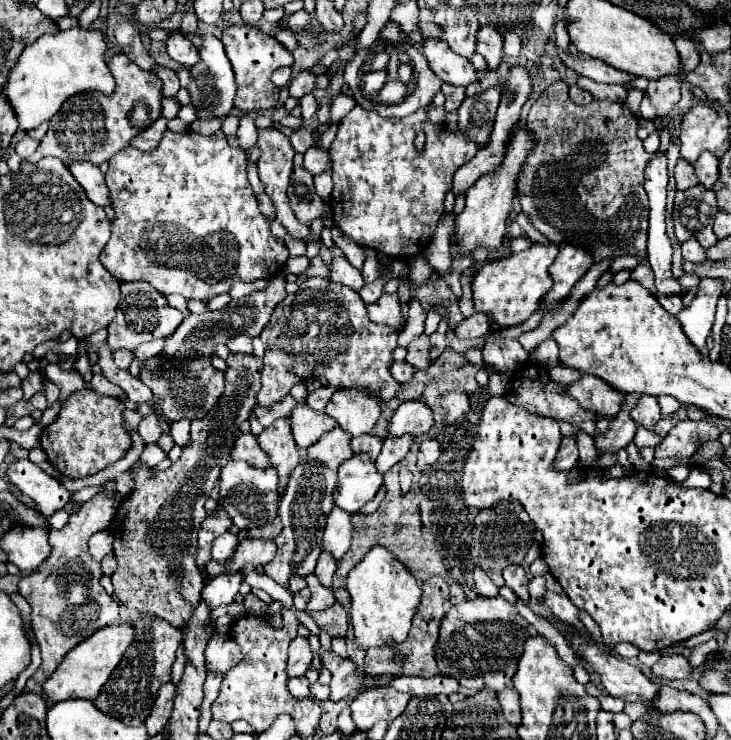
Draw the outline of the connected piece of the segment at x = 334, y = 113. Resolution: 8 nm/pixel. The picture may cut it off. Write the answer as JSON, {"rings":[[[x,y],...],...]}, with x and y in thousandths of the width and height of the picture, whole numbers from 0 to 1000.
{"rings":[[[469,126],[456,128],[456,131],[453,131],[453,158],[456,158],[456,166],[461,169],[486,142],[488,142],[488,139],[486,139],[480,131],[469,128]]]}

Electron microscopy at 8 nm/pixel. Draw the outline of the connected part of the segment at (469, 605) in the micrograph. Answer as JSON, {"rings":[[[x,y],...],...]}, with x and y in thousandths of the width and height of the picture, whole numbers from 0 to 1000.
{"rings":[[[653,807],[620,818],[603,836],[595,888],[601,909],[609,915],[658,915],[674,934],[688,934],[705,909],[724,842],[707,828],[705,818],[683,807]]]}

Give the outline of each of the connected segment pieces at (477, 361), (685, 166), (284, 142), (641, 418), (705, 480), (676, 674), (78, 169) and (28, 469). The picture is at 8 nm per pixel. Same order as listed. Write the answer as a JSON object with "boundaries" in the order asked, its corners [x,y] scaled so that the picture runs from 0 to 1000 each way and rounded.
{"boundaries":[[[[644,469],[644,472],[633,474],[633,482],[636,482],[642,491],[647,491],[647,493],[655,493],[655,496],[663,497],[668,503],[670,503],[670,497],[661,488],[661,482],[658,482],[658,472],[650,472],[650,469]]],[[[929,215],[923,223],[923,247],[926,247],[926,255],[934,255],[934,258],[945,255],[956,247],[948,223],[940,220],[937,215]]],[[[360,174],[354,177],[354,191],[352,191],[352,199],[357,201],[357,212],[352,218],[352,226],[354,226],[354,242],[357,247],[363,250],[363,261],[371,266],[376,282],[379,282],[379,299],[404,320],[420,320],[423,315],[423,307],[409,301],[401,282],[395,280],[395,269],[393,269],[393,253],[395,253],[395,236],[398,236],[398,228],[401,228],[401,199],[398,199],[398,191],[395,185],[382,177],[382,174]]],[[[880,534],[877,542],[863,553],[863,566],[877,577],[891,577],[904,566],[904,550],[896,536]]],[[[951,631],[948,636],[945,636],[945,642],[934,650],[934,653],[929,653],[932,658],[956,658],[956,661],[970,661],[970,655],[973,655],[973,645],[970,645],[970,639],[964,636],[964,634],[956,634],[956,631]]],[[[904,885],[904,891],[893,899],[893,912],[899,918],[937,918],[948,909],[940,891],[934,885]]],[[[97,220],[97,223],[92,223],[92,228],[97,231],[97,236],[105,242],[105,247],[116,255],[119,266],[130,277],[135,277],[135,280],[149,277],[149,255],[144,250],[144,239],[135,231],[135,226],[122,223],[122,220]]],[[[40,620],[15,626],[10,642],[31,669],[51,680],[51,688],[62,699],[70,699],[75,691],[86,688],[97,677],[97,666],[86,658],[86,653],[59,639]]]]}

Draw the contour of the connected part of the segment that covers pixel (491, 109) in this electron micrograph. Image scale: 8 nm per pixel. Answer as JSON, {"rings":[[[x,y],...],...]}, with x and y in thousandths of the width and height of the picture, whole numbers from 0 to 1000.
{"rings":[[[674,115],[647,131],[636,131],[628,145],[628,174],[636,174],[636,182],[647,185],[647,191],[653,191],[658,199],[663,196],[663,191],[669,191],[669,180],[674,177],[674,158],[680,153],[683,128],[685,128],[683,115]]]}

